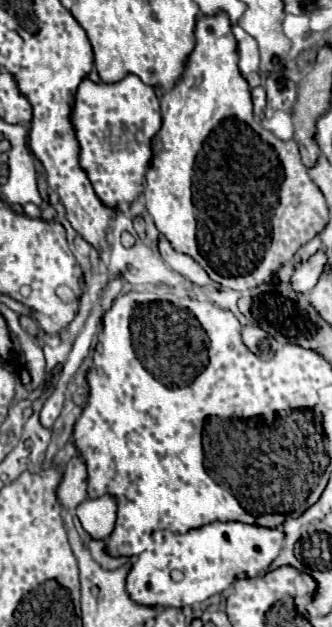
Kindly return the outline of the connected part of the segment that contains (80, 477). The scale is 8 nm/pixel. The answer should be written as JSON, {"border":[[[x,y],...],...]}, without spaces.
{"border":[[[80,455],[72,457],[66,463],[64,477],[62,477],[62,481],[58,485],[58,491],[56,491],[62,507],[76,509],[76,505],[80,505],[80,501],[84,501],[88,497],[86,479],[88,479],[88,471],[86,471],[84,459]]]}

